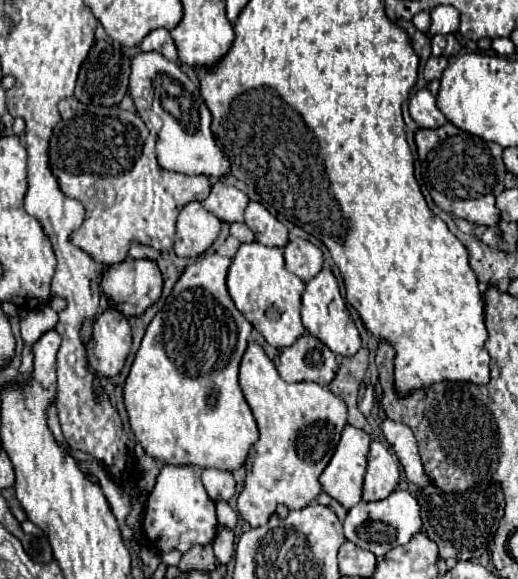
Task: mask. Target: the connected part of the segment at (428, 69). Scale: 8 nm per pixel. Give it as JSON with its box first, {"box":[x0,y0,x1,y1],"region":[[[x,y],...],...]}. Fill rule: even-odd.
{"box":[423,56,447,82],"region":[[[431,56],[429,58],[429,62],[425,64],[425,72],[423,72],[423,76],[425,76],[425,80],[429,82],[429,80],[433,80],[433,78],[441,78],[441,74],[443,74],[443,70],[447,68],[447,58],[445,56]]]}

